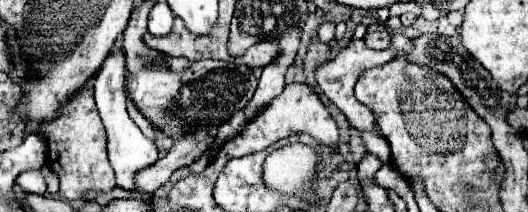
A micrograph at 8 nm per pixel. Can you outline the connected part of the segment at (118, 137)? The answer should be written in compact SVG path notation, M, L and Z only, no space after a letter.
M120 42L114 44L112 52L108 54L108 58L104 60L100 72L94 78L94 96L96 96L96 106L100 112L100 118L104 122L106 134L108 134L108 158L110 164L116 172L116 182L118 188L124 190L134 190L134 182L132 176L136 170L150 166L152 162L158 160L158 150L156 144L150 142L140 128L134 124L134 120L128 116L128 98L126 98L126 90L124 90L124 80L126 80L126 68L124 68L124 50L120 48Z

